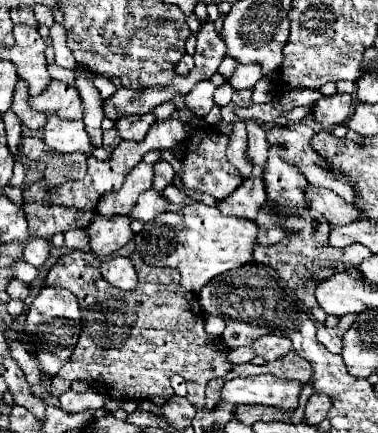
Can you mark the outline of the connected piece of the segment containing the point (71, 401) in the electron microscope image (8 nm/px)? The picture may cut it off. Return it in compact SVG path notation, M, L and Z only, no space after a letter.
M66 390L58 396L58 400L66 412L82 412L90 408L90 402L104 402L104 396L96 390L88 390L88 392Z

